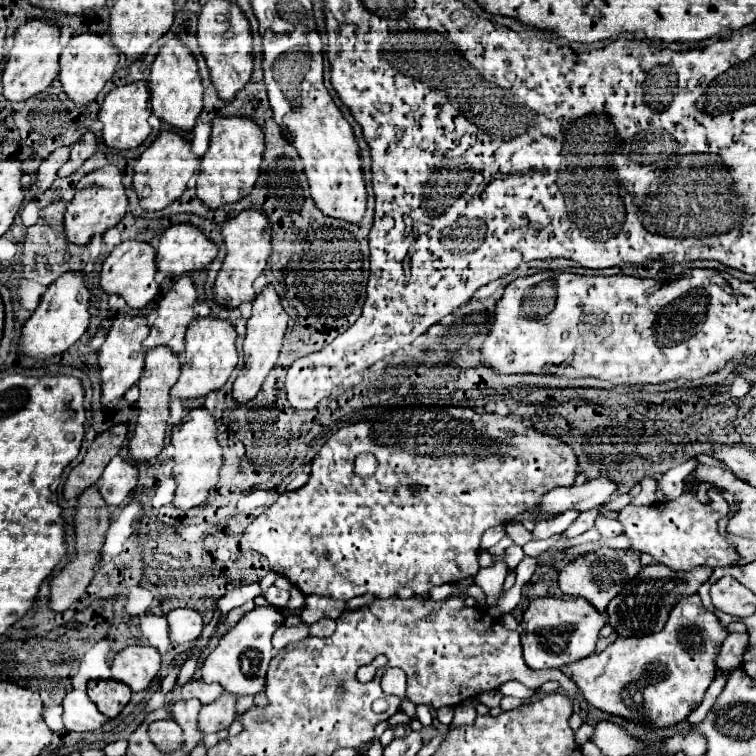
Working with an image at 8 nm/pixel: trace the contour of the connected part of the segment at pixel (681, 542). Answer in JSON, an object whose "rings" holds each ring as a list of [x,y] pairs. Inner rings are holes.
{"rings":[[[684,491],[684,493],[682,493],[682,495],[678,497],[678,499],[672,499],[672,501],[664,501],[664,503],[654,503],[654,505],[650,505],[650,507],[626,505],[626,507],[624,507],[624,509],[622,509],[620,513],[618,513],[618,517],[616,517],[616,519],[618,519],[620,523],[622,523],[622,527],[624,527],[624,535],[626,535],[628,539],[630,539],[630,547],[632,547],[632,549],[636,549],[636,551],[639,551],[641,553],[650,554],[651,556],[656,558],[656,562],[668,565],[668,567],[670,567],[672,571],[692,571],[694,567],[702,567],[702,565],[709,566],[711,568],[732,567],[732,565],[736,565],[736,563],[738,563],[738,559],[740,559],[740,557],[738,557],[738,551],[736,551],[736,547],[730,547],[730,545],[728,545],[728,541],[726,541],[726,537],[724,537],[724,535],[722,535],[722,533],[718,531],[718,521],[726,516],[729,513],[730,509],[728,503],[726,502],[726,500],[724,500],[724,498],[716,493],[714,493],[714,495],[718,496],[719,501],[715,500],[714,503],[712,503],[711,501],[710,504],[702,503],[702,501],[700,501],[700,499],[696,497],[696,491],[694,491],[694,493],[692,493],[692,491]]]}

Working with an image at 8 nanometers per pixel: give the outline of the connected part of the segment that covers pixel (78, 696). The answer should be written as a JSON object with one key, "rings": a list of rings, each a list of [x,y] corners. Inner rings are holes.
{"rings":[[[70,689],[64,697],[64,725],[70,731],[94,731],[106,717],[86,695],[86,689]]]}

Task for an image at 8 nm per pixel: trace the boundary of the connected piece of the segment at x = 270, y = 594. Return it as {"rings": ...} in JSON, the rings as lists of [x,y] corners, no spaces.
{"rings":[[[270,585],[268,589],[266,589],[266,593],[264,593],[264,599],[270,603],[270,605],[274,605],[274,607],[280,607],[280,609],[286,609],[286,603],[288,603],[288,591],[280,591],[278,587],[274,587],[274,585]]]}

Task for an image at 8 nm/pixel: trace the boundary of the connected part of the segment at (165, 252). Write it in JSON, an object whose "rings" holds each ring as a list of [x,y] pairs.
{"rings":[[[174,223],[168,227],[156,249],[158,271],[168,275],[182,275],[206,269],[218,255],[218,245],[192,223]]]}

